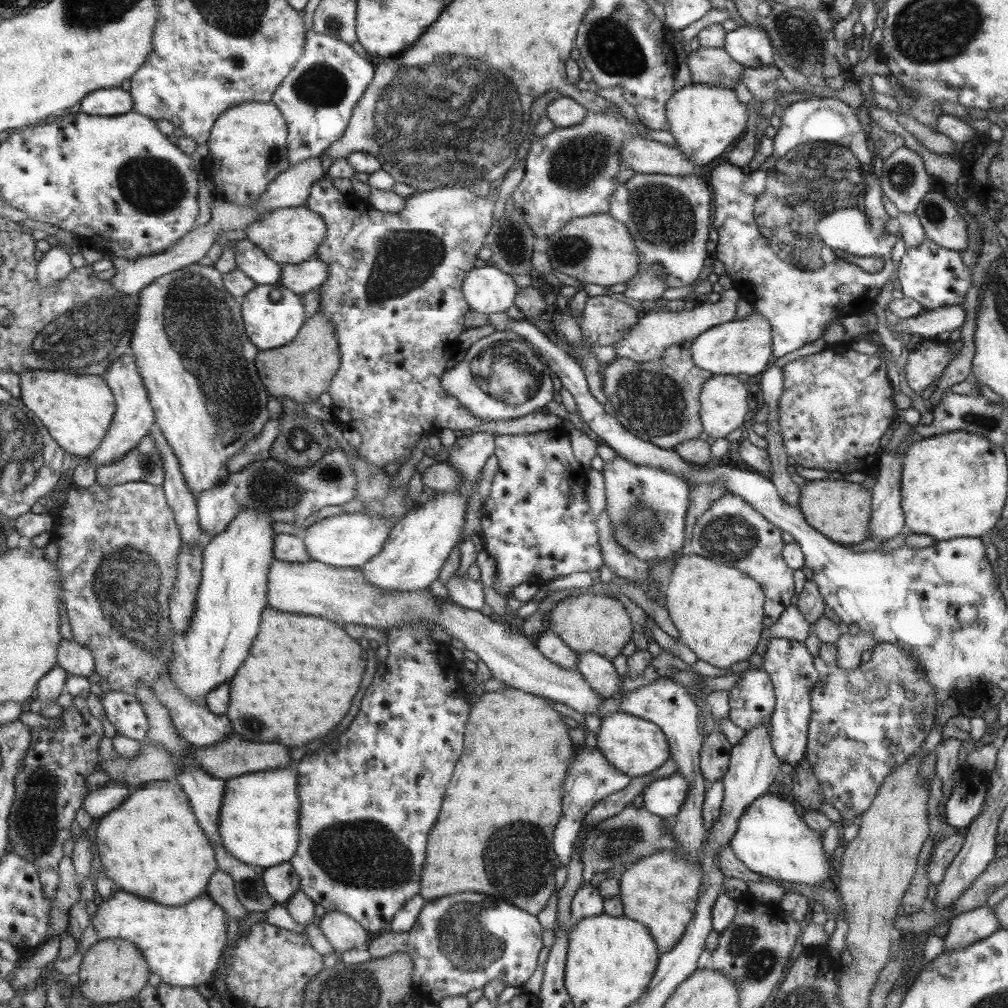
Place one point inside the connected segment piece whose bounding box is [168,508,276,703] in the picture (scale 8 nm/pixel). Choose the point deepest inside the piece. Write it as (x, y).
(233, 594)

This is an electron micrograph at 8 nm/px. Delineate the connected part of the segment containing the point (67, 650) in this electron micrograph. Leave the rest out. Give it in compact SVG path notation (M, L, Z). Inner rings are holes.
M74 638L63 639L58 648L58 665L68 673L88 677L96 672L94 652L79 644Z

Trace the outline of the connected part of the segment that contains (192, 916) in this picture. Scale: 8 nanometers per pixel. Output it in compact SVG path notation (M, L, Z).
M125 890L115 892L109 899L105 899L96 911L92 926L98 935L98 940L122 938L128 940L140 948L145 961L151 967L151 973L160 977L162 983L171 984L183 988L207 984L215 977L215 970L219 968L221 957L227 940L227 919L223 908L215 904L213 900L202 895L185 906L164 906L156 901L149 901L143 897L133 896Z

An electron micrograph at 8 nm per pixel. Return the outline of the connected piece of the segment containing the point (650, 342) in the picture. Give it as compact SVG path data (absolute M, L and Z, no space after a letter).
M734 288L728 290L722 289L720 298L715 303L703 302L696 308L678 312L665 310L646 311L645 316L638 320L624 336L620 342L611 344L616 357L625 358L633 361L633 363L649 363L659 361L663 357L663 352L669 347L693 340L697 335L705 332L708 328L717 326L734 320L735 302L741 298L740 292Z

